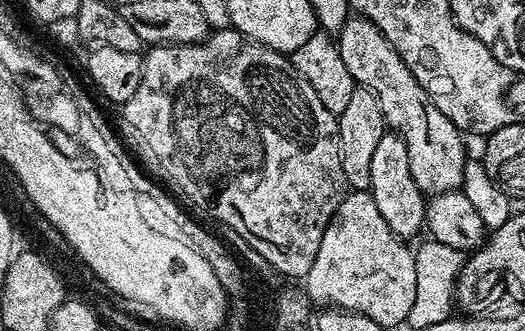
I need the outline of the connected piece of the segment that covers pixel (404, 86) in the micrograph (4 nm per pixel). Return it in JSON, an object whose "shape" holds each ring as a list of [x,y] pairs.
{"shape":[[[350,17],[340,29],[335,42],[339,49],[339,57],[343,57],[343,65],[347,65],[347,73],[351,73],[354,84],[359,87],[366,87],[371,93],[377,95],[379,109],[383,109],[386,128],[392,129],[396,134],[403,137],[403,145],[407,145],[407,161],[411,161],[411,177],[415,177],[415,185],[419,187],[422,193],[427,197],[442,195],[448,191],[458,190],[465,181],[465,165],[467,156],[465,156],[465,143],[462,132],[458,131],[457,126],[431,101],[427,89],[415,81],[415,73],[407,69],[407,65],[395,53],[391,41],[371,25],[371,21],[360,17]]]}

